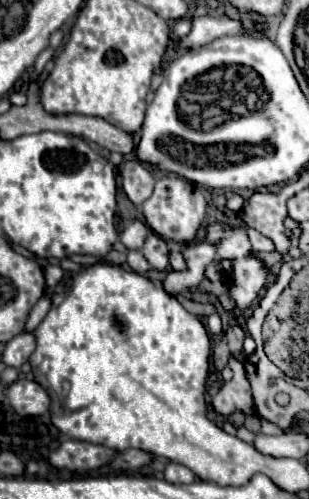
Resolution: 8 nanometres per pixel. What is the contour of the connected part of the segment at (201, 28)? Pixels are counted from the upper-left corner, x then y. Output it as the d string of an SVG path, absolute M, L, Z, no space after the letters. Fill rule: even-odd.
M201 16L193 20L193 30L189 36L181 38L179 48L199 48L215 38L221 36L233 36L241 32L241 22L237 20L229 20L225 16Z

